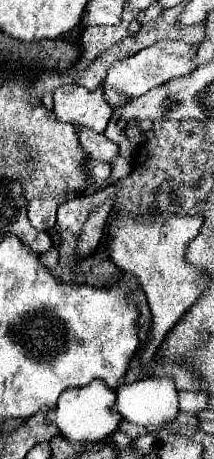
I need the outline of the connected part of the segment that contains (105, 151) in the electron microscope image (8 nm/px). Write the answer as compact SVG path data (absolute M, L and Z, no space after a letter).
M80 129L78 139L80 139L80 145L82 145L84 153L86 153L90 159L112 163L114 157L118 155L118 145L114 145L114 143L112 143L110 139L106 139L106 135L102 135L102 133L96 133L96 131L92 131L92 129Z

